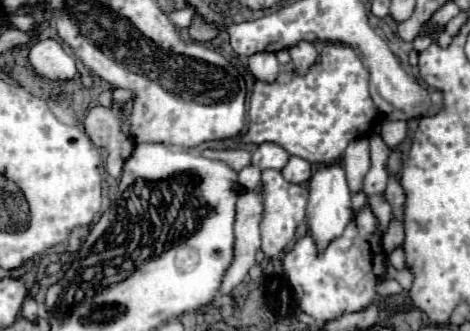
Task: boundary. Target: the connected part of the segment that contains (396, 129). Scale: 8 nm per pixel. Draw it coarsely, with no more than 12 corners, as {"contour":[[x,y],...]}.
{"contour":[[384,120],[381,137],[394,148],[408,133],[406,121]]}

